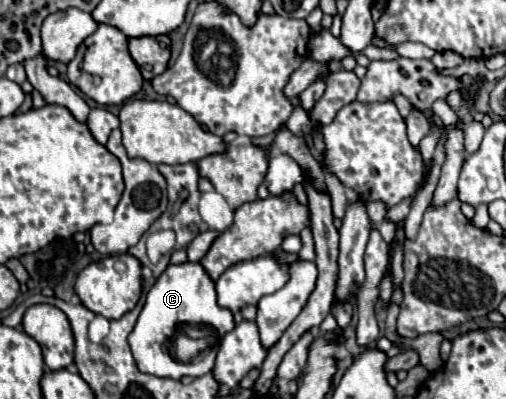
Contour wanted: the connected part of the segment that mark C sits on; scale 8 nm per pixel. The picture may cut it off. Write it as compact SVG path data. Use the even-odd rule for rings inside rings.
M186 261L180 265L168 265L166 271L156 279L154 287L146 297L146 305L138 315L136 327L128 337L128 343L136 359L136 365L142 373L150 373L156 377L170 377L170 379L180 379L184 375L200 377L212 371L216 361L216 351L220 347L220 339L228 331L232 331L234 325L236 323L232 311L216 303L216 285L210 279L210 275L204 271L200 263ZM172 329L174 329L174 337L178 333L184 333L186 337L192 339L200 339L206 335L210 337L210 347L204 349L196 359L182 363L174 357Z

